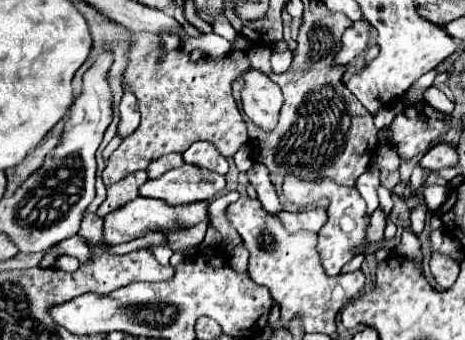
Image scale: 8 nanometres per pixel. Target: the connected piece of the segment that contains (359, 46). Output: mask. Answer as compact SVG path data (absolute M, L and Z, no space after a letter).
M359 20L355 22L349 30L345 30L343 38L341 38L341 50L339 54L335 54L333 58L333 66L343 66L347 62L351 62L359 52L363 52L367 48L367 40L369 40L369 22L367 20Z

